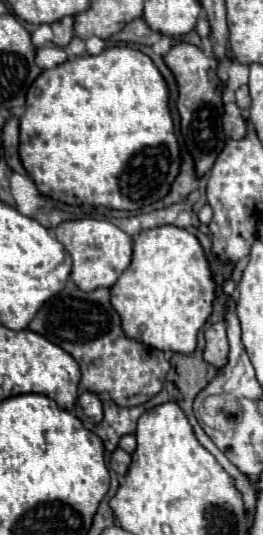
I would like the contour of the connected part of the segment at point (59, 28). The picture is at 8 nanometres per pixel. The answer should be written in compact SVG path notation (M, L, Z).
M63 17L61 21L53 23L51 29L55 33L53 43L59 45L59 47L65 47L73 39L73 17Z

